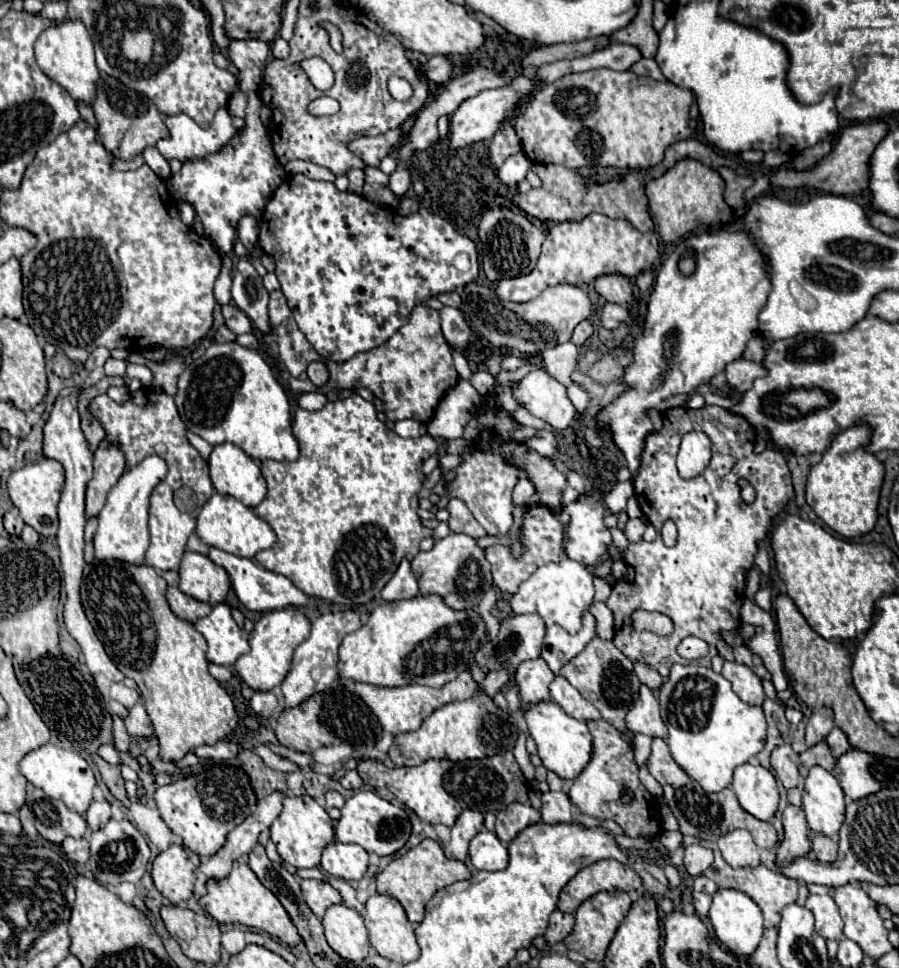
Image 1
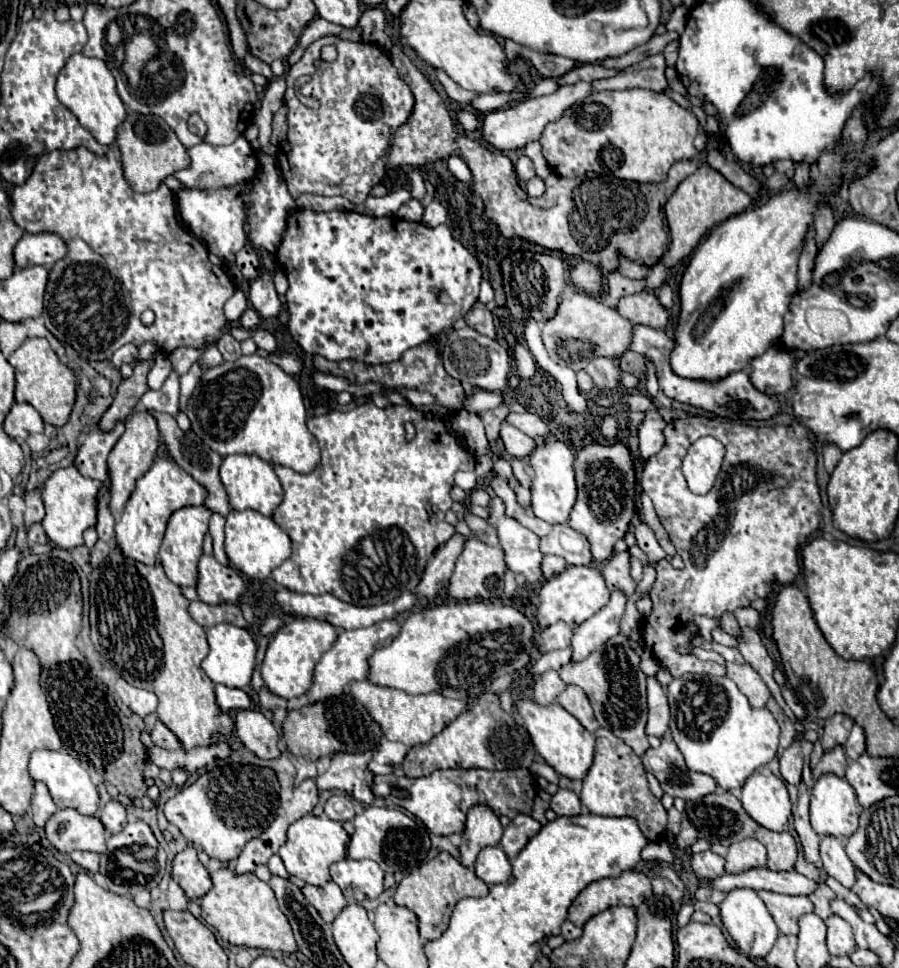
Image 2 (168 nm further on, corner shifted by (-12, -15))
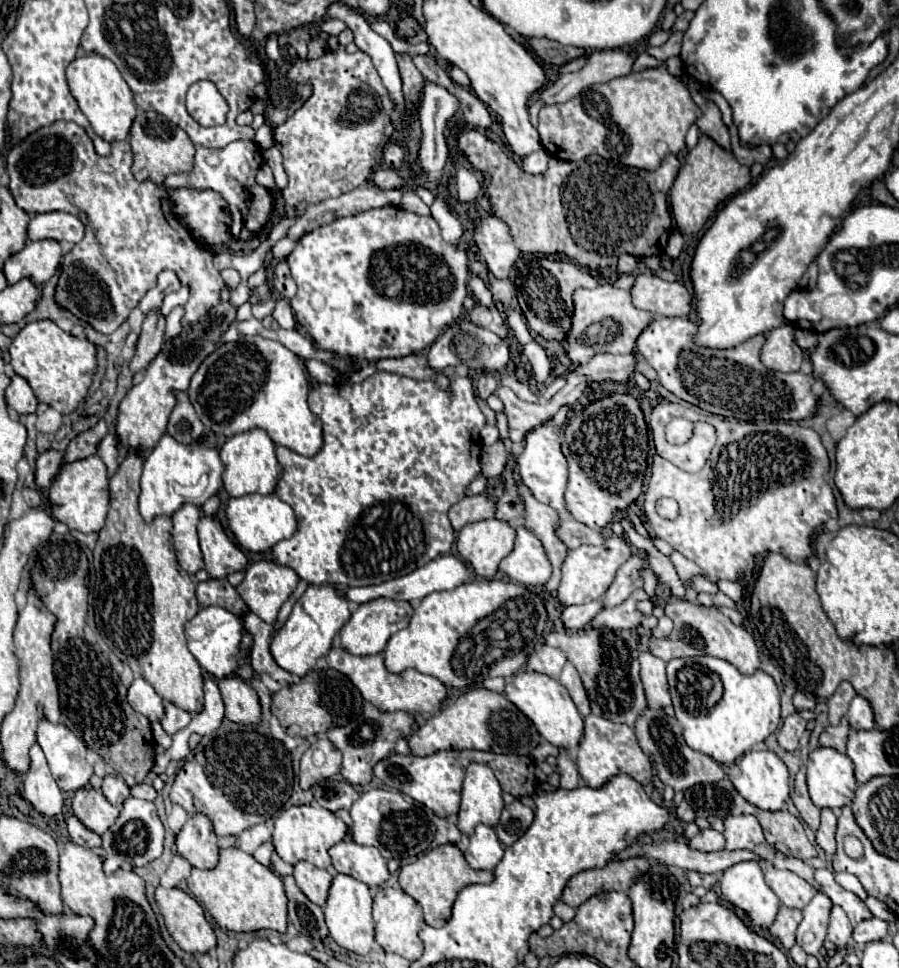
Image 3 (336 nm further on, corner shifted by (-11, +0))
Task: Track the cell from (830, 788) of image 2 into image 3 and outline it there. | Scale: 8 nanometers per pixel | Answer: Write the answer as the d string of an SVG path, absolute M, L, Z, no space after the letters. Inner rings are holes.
M818 747L808 759L808 791L810 799L820 809L840 811L850 805L858 789L852 761L828 747Z

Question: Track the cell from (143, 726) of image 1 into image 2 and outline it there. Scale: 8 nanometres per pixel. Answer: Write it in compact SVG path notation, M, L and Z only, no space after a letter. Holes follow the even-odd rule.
M161 720L155 722L155 728L153 728L153 732L151 732L151 738L153 738L153 742L155 742L157 746L161 746L161 748L165 748L165 750L177 750L177 748L181 748L179 738L177 738Z

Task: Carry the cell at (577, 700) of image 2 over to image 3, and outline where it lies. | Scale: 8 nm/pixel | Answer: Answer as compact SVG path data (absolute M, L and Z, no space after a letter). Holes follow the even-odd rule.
M566 663L566 665L564 665L562 675L560 675L560 683L568 689L568 693L570 693L572 701L576 703L578 711L580 711L584 717L590 715L590 701L588 701L588 695L586 695L586 689L584 689L584 685L582 685L582 681L580 681L580 675L578 675L578 671L574 669L572 663Z

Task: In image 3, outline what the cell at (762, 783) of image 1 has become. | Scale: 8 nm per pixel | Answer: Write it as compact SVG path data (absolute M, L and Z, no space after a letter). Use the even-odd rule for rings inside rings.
M748 751L744 753L736 763L730 765L728 779L734 783L736 791L750 801L752 805L764 809L764 811L780 811L788 799L790 785L788 785L788 769L780 757L776 757L772 751Z

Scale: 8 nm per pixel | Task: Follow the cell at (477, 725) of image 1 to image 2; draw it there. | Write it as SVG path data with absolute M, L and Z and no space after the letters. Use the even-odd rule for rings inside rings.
M485 692L469 710L459 714L443 732L433 736L431 742L411 748L403 760L403 770L409 778L421 778L439 768L529 768L533 756L535 748L527 730L517 726L513 716L501 710L497 694Z

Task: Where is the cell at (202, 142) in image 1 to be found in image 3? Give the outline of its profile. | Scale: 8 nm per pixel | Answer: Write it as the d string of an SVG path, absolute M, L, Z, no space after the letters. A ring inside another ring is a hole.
M234 141L222 149L206 149L202 145L196 145L196 157L194 157L192 171L174 173L166 177L164 185L172 189L192 187L192 189L214 189L222 193L222 197L228 201L228 211L232 215L230 233L240 241L248 241L260 233L260 229L270 221L270 213L272 213L272 201L274 201L272 193L254 181L262 163L264 163L262 155L258 153L252 141L244 141L244 143Z

